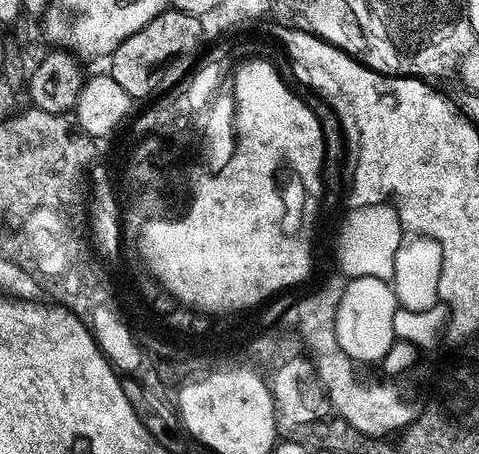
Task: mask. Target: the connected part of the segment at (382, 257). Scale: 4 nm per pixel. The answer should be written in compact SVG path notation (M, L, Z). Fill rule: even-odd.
M388 202L352 208L346 214L335 236L335 260L340 270L350 279L370 277L391 282L398 244L405 233L397 210Z

